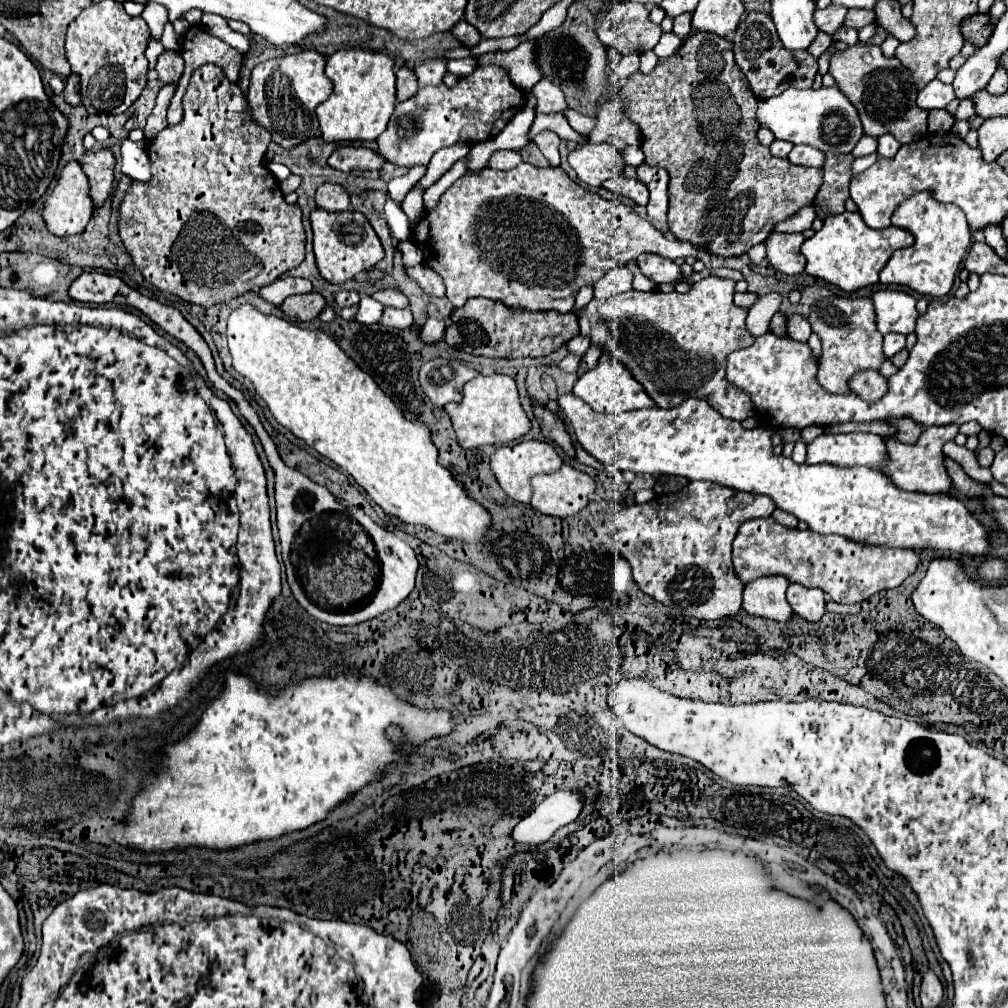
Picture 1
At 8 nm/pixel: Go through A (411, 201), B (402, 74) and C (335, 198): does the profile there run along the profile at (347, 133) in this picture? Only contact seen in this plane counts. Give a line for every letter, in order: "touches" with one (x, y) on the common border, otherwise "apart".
A: apart
B: touches (395, 83)
C: apart

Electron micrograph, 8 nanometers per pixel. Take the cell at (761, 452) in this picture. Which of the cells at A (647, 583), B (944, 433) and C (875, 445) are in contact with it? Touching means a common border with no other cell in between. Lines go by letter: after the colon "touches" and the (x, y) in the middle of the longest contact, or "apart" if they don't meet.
A: touches (737, 490)
B: touches (910, 490)
C: touches (842, 466)

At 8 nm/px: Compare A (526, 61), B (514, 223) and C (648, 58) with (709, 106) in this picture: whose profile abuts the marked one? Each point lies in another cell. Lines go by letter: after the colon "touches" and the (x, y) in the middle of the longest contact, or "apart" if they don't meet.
A: apart
B: touches (691, 243)
C: touches (651, 71)

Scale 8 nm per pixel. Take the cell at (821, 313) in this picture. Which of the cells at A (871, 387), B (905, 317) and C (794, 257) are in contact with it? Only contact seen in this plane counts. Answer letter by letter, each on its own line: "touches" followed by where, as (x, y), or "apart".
A: touches (855, 374)
B: touches (875, 317)
C: apart

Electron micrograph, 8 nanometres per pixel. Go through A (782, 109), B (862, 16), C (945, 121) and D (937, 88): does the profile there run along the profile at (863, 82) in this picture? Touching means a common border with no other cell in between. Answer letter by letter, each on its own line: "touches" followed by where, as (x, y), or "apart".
A: touches (852, 105)
B: apart
C: touches (927, 123)
D: touches (917, 105)

